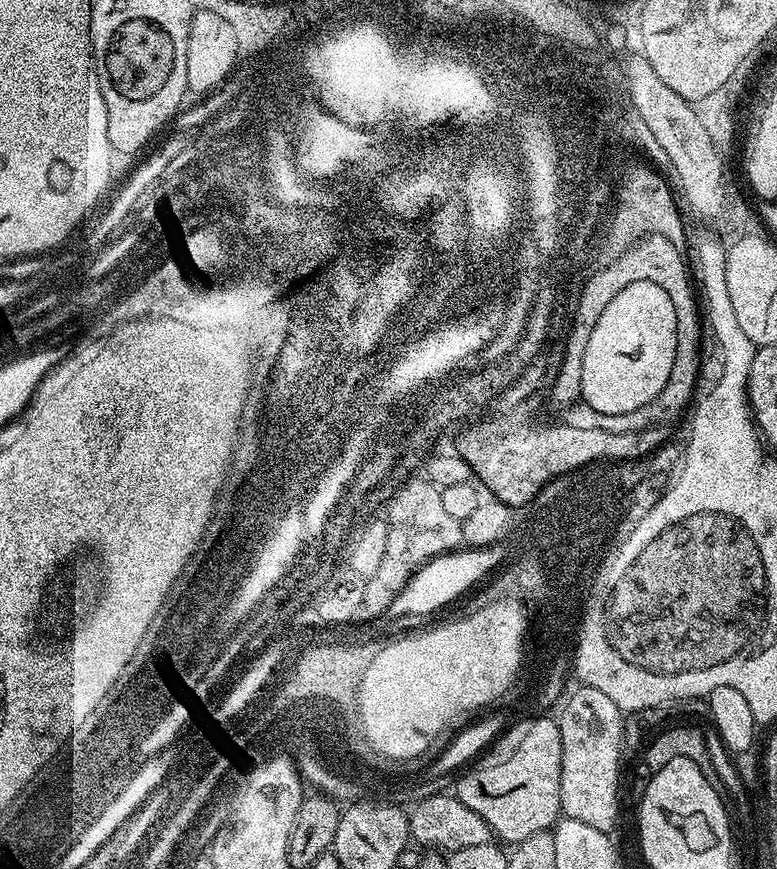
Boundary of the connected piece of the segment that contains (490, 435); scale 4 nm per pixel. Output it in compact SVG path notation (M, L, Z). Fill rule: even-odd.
M516 408L508 420L465 427L455 437L454 443L472 461L471 466L488 481L487 495L501 500L513 510L520 510L531 505L552 480L584 470L587 464L596 464L599 460L621 462L651 456L665 447L663 444L668 440L668 431L667 427L657 426L616 436L603 432L579 432L563 422L551 424L547 418L524 416L524 408Z

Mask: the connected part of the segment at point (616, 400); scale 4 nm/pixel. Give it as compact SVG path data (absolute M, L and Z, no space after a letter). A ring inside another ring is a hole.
M655 280L630 282L611 298L590 333L585 358L582 360L580 395L583 403L591 406L596 416L630 414L638 410L638 406L646 406L660 393L662 386L666 386L666 378L670 378L670 370L674 367L675 349L676 319L670 294L666 294L666 290L662 290L662 286L658 286Z

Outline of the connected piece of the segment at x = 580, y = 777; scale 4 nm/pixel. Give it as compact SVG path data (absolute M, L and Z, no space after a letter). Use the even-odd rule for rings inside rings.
M587 686L576 690L568 701L563 701L564 709L558 715L562 734L560 811L567 819L611 833L620 812L620 744L625 743L625 717L602 690Z

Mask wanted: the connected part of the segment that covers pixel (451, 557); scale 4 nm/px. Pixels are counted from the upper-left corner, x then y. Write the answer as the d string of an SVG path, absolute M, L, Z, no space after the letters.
M492 544L486 548L460 548L429 560L411 577L398 598L387 608L385 617L396 620L404 616L430 614L454 601L460 594L470 589L488 572L499 569L506 558L506 544Z

